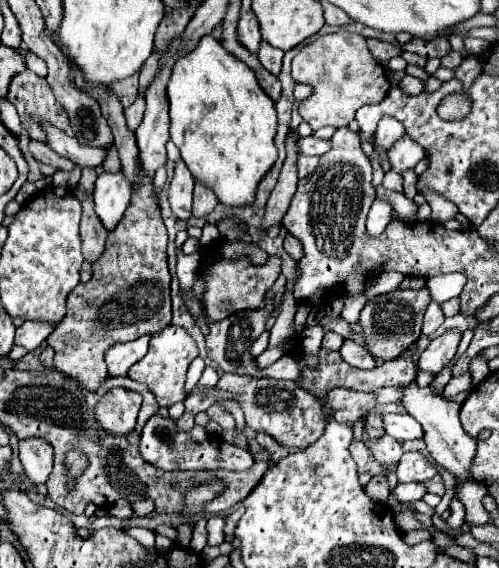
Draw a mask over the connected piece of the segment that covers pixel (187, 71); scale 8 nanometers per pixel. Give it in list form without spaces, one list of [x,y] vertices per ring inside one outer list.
[[[205,35],[197,47],[181,55],[167,83],[171,139],[181,151],[195,181],[215,189],[221,203],[249,205],[257,183],[277,159],[273,137],[277,131],[275,103],[259,87],[255,73],[233,57],[221,41]]]

